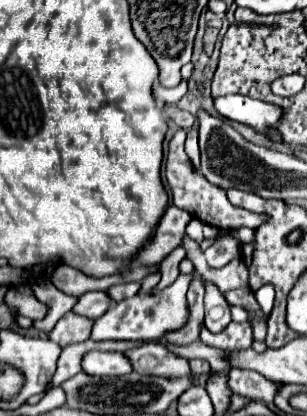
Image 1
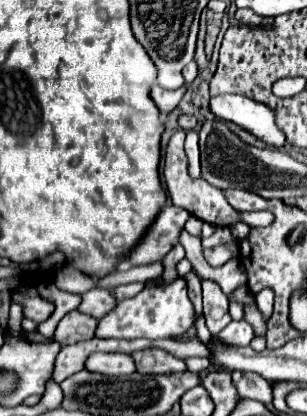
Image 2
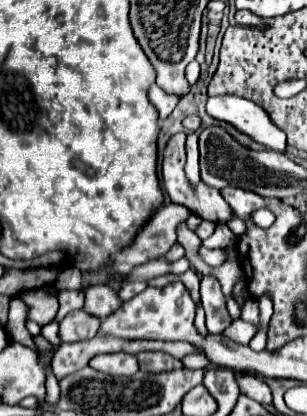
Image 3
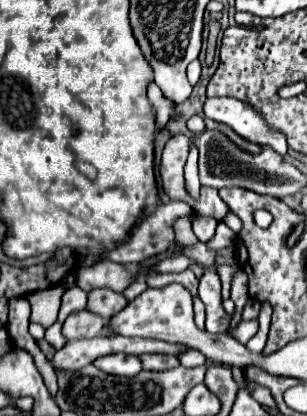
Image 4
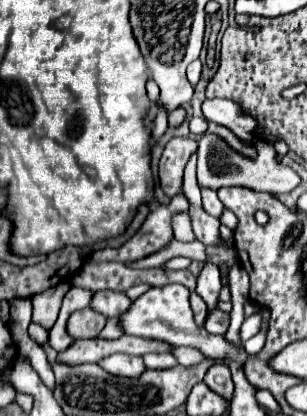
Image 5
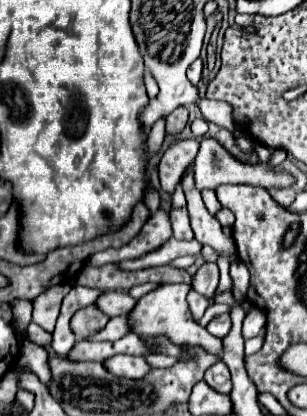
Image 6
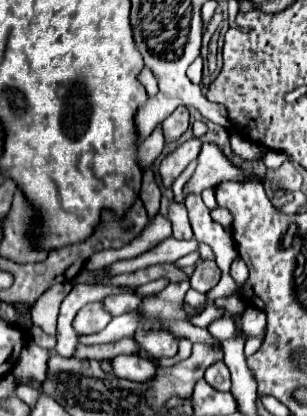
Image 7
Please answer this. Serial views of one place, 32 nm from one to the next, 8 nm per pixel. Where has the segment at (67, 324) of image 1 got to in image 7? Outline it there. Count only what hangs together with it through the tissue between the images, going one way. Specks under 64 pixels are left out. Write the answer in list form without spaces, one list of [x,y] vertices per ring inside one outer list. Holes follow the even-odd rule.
[[[92,302],[86,304],[78,316],[74,318],[74,330],[82,336],[82,334],[94,334],[106,328],[106,324],[112,320],[112,316],[108,314],[108,310],[104,308],[102,302]]]

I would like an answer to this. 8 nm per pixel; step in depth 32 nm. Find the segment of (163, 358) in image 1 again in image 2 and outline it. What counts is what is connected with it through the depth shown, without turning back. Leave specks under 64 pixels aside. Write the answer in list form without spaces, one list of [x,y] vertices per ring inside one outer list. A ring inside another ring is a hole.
[[[156,348],[136,352],[134,360],[136,360],[136,368],[144,374],[170,374],[170,372],[186,370],[184,360],[178,360],[172,354],[168,354],[164,350],[156,350]]]

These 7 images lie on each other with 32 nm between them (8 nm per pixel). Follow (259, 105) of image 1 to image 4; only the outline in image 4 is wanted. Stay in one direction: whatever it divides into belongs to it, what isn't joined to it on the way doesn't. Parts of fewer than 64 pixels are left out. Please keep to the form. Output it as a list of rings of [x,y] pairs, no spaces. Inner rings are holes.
[[[232,97],[208,98],[203,110],[208,118],[230,126],[244,140],[250,140],[256,144],[268,144],[278,154],[286,156],[288,144],[284,140],[284,134],[268,128],[260,112],[256,112],[254,108],[248,108],[240,100],[232,100]]]

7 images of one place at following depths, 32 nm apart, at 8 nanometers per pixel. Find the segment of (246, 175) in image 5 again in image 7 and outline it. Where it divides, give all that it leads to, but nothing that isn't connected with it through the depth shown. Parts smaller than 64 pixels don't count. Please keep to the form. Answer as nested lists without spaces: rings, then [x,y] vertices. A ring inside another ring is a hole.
[[[204,144],[202,152],[198,156],[198,166],[188,184],[184,186],[184,196],[188,194],[200,194],[206,188],[216,188],[222,182],[228,180],[242,180],[242,172],[234,168],[218,146]]]

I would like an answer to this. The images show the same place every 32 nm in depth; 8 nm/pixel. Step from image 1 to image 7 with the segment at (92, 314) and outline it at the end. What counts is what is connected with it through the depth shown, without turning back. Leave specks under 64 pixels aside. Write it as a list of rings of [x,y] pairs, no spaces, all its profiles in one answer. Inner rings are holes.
[[[116,294],[116,296],[104,298],[102,302],[112,316],[120,316],[120,314],[136,310],[142,304],[142,296],[138,296],[138,294]]]

